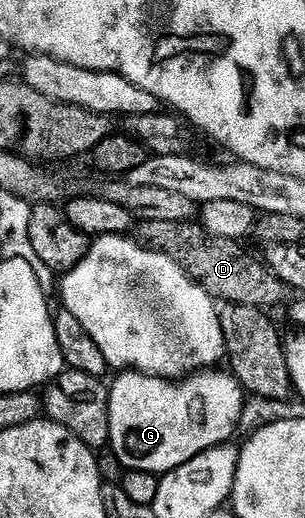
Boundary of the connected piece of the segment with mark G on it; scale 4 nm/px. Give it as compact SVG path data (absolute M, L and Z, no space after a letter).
M121 371L116 374L117 382L109 385L109 445L126 470L164 475L183 467L183 463L195 459L195 455L213 449L216 445L224 445L232 438L229 436L236 431L237 424L241 421L247 394L232 372L217 372L221 371L201 373L178 383L148 377L145 373L136 371Z

